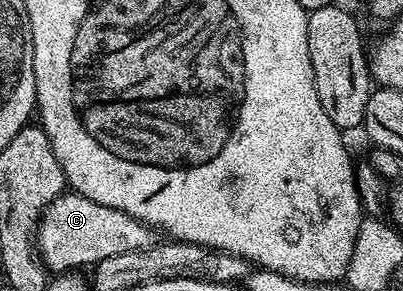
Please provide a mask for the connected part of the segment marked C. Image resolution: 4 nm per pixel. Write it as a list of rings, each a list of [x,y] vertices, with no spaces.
[[[74,190],[64,191],[63,195],[57,197],[48,208],[43,210],[43,217],[39,220],[39,230],[35,233],[35,243],[39,245],[39,256],[43,259],[43,263],[47,265],[48,269],[55,274],[67,274],[72,270],[83,270],[79,268],[85,267],[86,264],[88,264],[88,266],[97,265],[105,258],[114,258],[116,254],[130,254],[133,250],[149,250],[151,246],[156,243],[156,240],[157,236],[151,225],[143,224],[137,218],[125,214],[125,210],[113,210],[113,206],[101,206],[101,202],[93,202],[93,198],[85,198]]]

